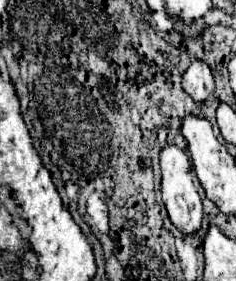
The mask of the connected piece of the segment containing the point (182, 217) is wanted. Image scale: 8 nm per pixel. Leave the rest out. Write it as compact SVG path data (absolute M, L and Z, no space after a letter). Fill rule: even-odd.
M167 145L161 151L161 173L163 173L163 181L161 181L161 191L163 191L163 203L167 209L167 215L171 219L171 223L185 235L195 235L201 229L201 219L203 219L203 205L199 199L199 193L193 185L193 177L191 177L191 163L189 157L185 155L183 149L179 149L177 145Z

